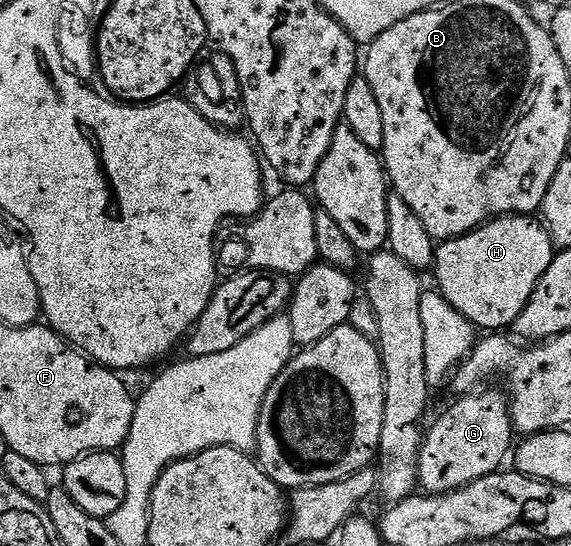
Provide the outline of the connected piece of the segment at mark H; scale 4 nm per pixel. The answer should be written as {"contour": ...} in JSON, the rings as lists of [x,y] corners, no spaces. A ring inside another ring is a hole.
{"contour":[[[508,215],[491,219],[458,239],[439,242],[434,253],[432,274],[438,278],[437,290],[450,302],[452,309],[473,323],[475,328],[482,330],[483,327],[483,332],[498,333],[513,328],[516,317],[520,317],[524,305],[528,305],[528,297],[532,297],[540,277],[544,277],[544,269],[552,265],[555,254],[554,242],[537,218]]]}

